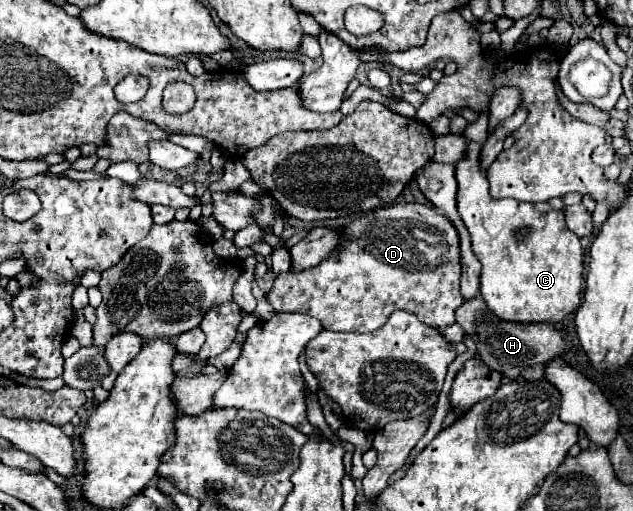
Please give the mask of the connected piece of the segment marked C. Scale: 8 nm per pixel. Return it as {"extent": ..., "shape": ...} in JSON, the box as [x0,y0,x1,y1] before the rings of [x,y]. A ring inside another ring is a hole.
{"extent":[455,141,583,323],"shape":[[[469,141],[469,155],[465,155],[461,159],[461,163],[455,165],[455,175],[457,175],[457,183],[459,183],[459,191],[457,191],[457,211],[469,231],[469,237],[471,237],[471,247],[473,247],[473,253],[477,255],[479,263],[483,265],[481,269],[481,297],[487,305],[489,311],[493,311],[499,319],[503,321],[511,321],[511,323],[559,323],[563,321],[567,315],[571,315],[579,305],[581,305],[581,283],[583,283],[583,249],[581,249],[581,243],[579,243],[579,237],[575,233],[571,233],[567,227],[565,227],[565,219],[563,219],[563,211],[555,211],[549,207],[549,203],[525,203],[525,201],[517,201],[517,199],[493,199],[489,195],[489,183],[487,183],[487,177],[485,177],[485,171],[479,169],[477,165],[477,157],[479,157],[479,151],[481,151],[481,145]],[[521,227],[527,227],[529,229],[529,235],[525,239],[515,239],[513,233],[515,229],[521,229]]]}

